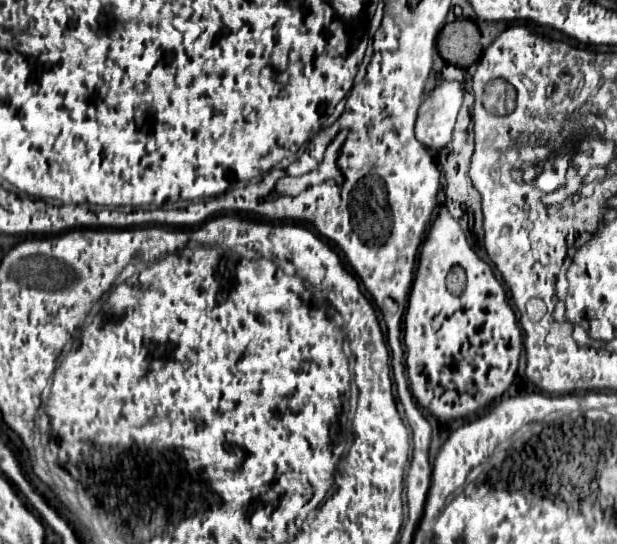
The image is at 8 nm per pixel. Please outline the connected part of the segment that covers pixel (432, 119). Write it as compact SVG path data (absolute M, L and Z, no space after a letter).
M440 82L430 98L420 106L416 120L416 138L428 148L444 148L452 140L456 114L462 106L462 88L458 82Z

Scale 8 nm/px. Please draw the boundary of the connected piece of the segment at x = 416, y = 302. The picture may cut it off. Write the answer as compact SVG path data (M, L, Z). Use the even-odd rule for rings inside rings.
M440 214L436 218L426 242L422 244L404 318L404 344L410 392L418 406L428 410L440 422L466 418L478 410L484 410L498 396L502 396L516 378L522 352L522 332L516 322L516 314L512 312L506 292L496 280L492 268L468 246L458 222L450 214ZM454 266L460 266L466 272L466 290L462 296L452 296L446 290L446 274Z

